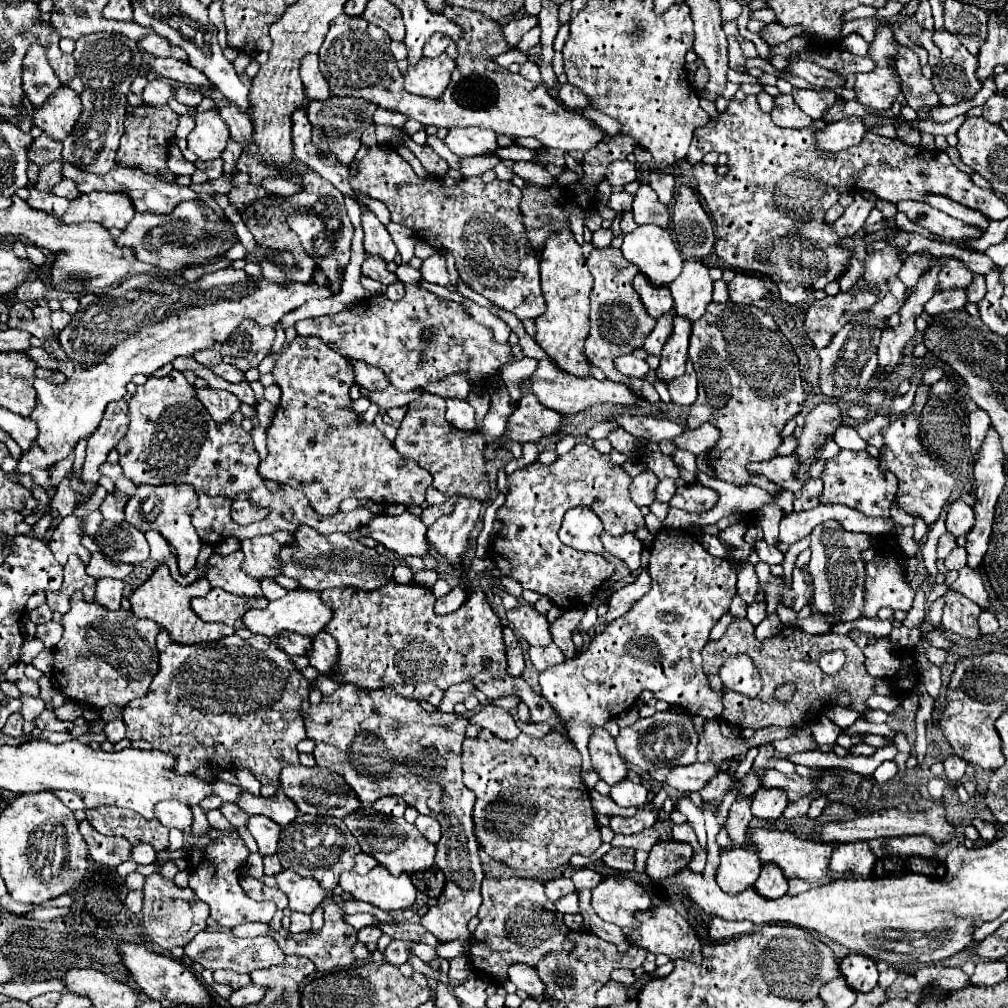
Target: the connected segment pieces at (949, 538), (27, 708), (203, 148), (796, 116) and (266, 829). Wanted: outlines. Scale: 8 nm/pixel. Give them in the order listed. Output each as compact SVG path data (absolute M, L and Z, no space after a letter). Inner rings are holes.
M945 532L945 534L939 538L939 546L937 546L937 556L939 556L939 560L943 562L943 560L953 552L953 548L957 548L957 544L955 544L955 536Z
M21 696L21 702L23 702L23 706L21 706L21 714L23 714L23 718L25 718L25 720L29 720L29 722L31 722L31 714L41 714L41 708L43 708L41 698Z
M217 110L199 112L195 116L195 128L187 136L187 148L199 156L199 160L215 160L221 156L229 142L229 130L219 118Z
M779 94L775 98L775 108L771 112L771 118L777 126L795 128L795 130L813 126L813 120L803 110L799 110L799 106L793 102L793 96L789 94Z
M255 814L255 816L251 816L251 822L247 824L247 830L257 840L261 856L277 852L277 842L279 842L281 828L279 828L279 824L275 820L265 818L261 814Z

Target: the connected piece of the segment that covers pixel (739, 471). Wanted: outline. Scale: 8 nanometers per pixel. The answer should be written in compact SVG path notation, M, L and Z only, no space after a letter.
M711 302L703 318L695 320L689 358L693 360L699 380L699 398L691 404L687 426L695 428L703 422L711 422L723 430L719 446L709 454L715 476L739 486L755 484L767 492L777 492L779 488L767 478L747 474L745 466L749 462L771 460L781 444L779 434L785 422L803 410L805 364L799 364L795 356L779 354L779 326L771 314L735 302Z

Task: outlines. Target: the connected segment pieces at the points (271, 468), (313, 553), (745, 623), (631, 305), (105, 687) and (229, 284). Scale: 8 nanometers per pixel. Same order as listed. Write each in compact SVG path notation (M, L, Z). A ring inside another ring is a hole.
M295 338L289 348L281 350L281 358L273 368L273 376L283 396L273 422L267 428L269 456L259 466L259 474L263 478L271 478L303 492L311 506L323 516L339 512L339 502L349 496L367 498L381 506L395 502L405 506L425 502L425 490L431 486L431 474L425 468L415 466L415 462L405 460L375 424L363 424L359 420L361 414L349 408L349 404L353 404L349 388L355 384L355 374L347 358L319 342L319 338Z
M299 526L299 530L291 534L291 542L281 546L277 562L279 572L283 576L295 578L303 588L319 592L327 588L345 588L345 586L375 590L383 586L383 582L393 574L393 562L387 556L381 556L375 548L367 548L365 544L353 540L343 532L333 532L325 536L309 526Z
M735 618L729 624L725 636L721 640L707 642L705 650L701 652L705 674L719 674L719 668L725 664L725 660L731 658L731 656L737 656L737 654L747 654L759 670L763 688L757 696L749 698L745 694L731 692L731 690L727 690L723 694L723 714L721 714L721 718L727 724L731 724L739 730L743 730L743 728L759 730L759 728L767 728L767 726L773 726L773 724L775 726L787 726L787 728L801 728L805 722L811 722L813 716L817 716L823 708L837 706L835 698L837 698L839 692L845 692L845 694L851 696L851 704L845 706L845 708L855 710L859 714L865 714L865 712L869 712L865 702L867 702L869 696L875 694L877 680L889 682L891 688L897 690L897 692L909 692L919 682L919 672L917 672L917 668L913 668L915 660L909 652L903 652L903 668L893 678L875 678L865 668L865 656L863 656L861 648L849 636L837 636L837 634L811 636L811 634L801 632L801 628L797 628L797 626L789 626L789 628L781 628L769 640L759 642L755 638L753 630L755 630L755 626L747 618ZM837 648L845 650L847 660L845 660L845 666L841 668L841 672L837 672L835 676L829 676L819 668L819 656L829 652L829 650L837 650ZM781 684L795 684L795 692L793 692L793 698L789 702L775 700L775 690Z
M613 246L595 248L587 258L587 266L595 278L595 284L591 290L591 334L585 340L585 356L587 356L589 364L601 368L609 380L627 382L633 390L637 390L639 396L643 396L643 400L659 402L659 394L653 388L653 384L641 382L637 378L633 378L633 380L623 378L613 368L615 358L619 358L623 354L631 354L633 350L643 346L647 334L651 334L651 330L655 328L655 322L657 322L643 306L639 294L635 294L633 278L637 274L637 266L627 262L623 258L621 250L613 248Z
M75 592L71 610L61 624L65 632L53 654L53 676L67 698L105 708L107 704L125 706L147 694L159 670L159 652L155 648L159 626L153 620L137 618L131 610L107 610L97 602L85 602L83 594Z
M235 268L205 274L197 282L187 282L167 270L155 270L155 274L143 274L143 278L127 278L119 286L111 286L111 290L101 290L101 294L85 294L79 300L77 314L69 322L71 326L59 334L59 342L73 360L75 372L63 384L51 384L41 378L35 380L37 406L31 412L31 420L37 424L39 434L33 446L23 450L19 456L17 472L7 474L7 478L11 482L19 482L19 476L29 476L33 470L49 470L53 464L67 458L81 438L87 438L97 430L107 404L125 396L125 386L135 374L149 376L163 364L173 362L177 356L193 356L199 350L211 348L215 342L225 342L245 318L255 320L259 326L275 326L287 312L299 308L307 300L327 298L331 294L333 292L329 286L321 288L317 284L299 282L293 282L291 286L279 286L267 278L257 280Z

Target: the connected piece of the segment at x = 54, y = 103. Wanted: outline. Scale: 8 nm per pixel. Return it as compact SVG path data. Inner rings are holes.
M61 86L39 110L35 110L33 124L51 134L55 140L63 140L73 130L79 110L79 94L67 86Z

